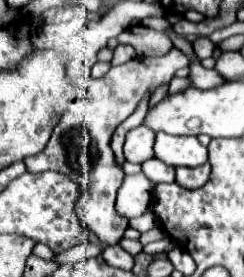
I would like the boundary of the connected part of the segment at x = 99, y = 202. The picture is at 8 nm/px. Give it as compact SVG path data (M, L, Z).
M172 48L166 56L132 58L126 64L112 66L112 70L100 80L90 78L84 100L68 102L68 108L56 124L46 148L34 156L24 158L28 172L52 170L68 176L70 180L86 182L80 184L84 194L80 194L76 202L76 212L86 220L88 228L108 244L118 244L118 240L124 236L124 230L128 228L128 218L118 216L116 212L116 192L122 186L124 172L110 148L110 138L118 124L122 124L136 110L140 98L144 98L146 92L152 92L160 84L168 84L176 70L186 66L190 66L190 58L178 48Z

